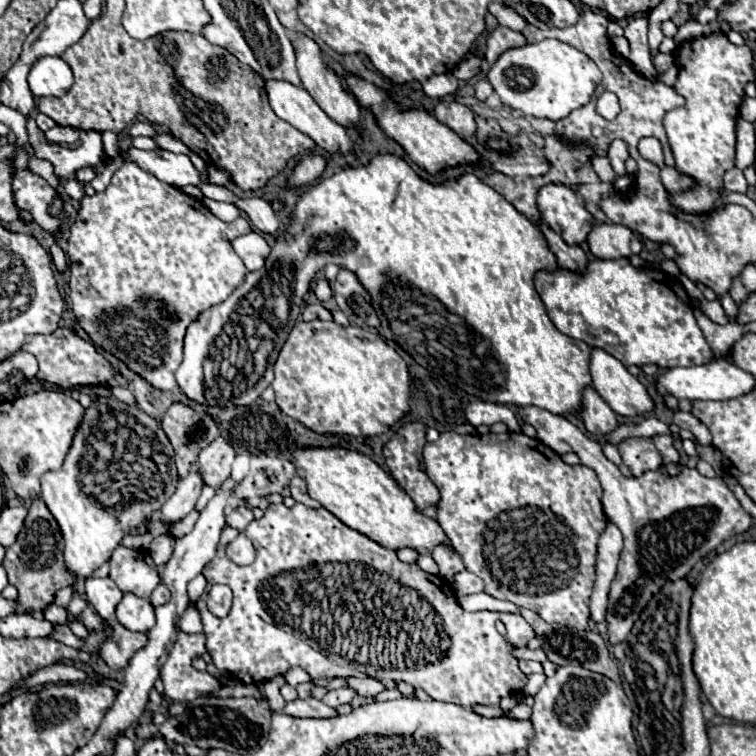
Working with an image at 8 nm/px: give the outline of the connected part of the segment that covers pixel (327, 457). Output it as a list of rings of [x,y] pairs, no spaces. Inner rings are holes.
[[[308,448],[294,452],[294,464],[306,470],[308,494],[330,510],[346,526],[390,550],[412,548],[418,554],[432,554],[438,544],[450,544],[442,526],[418,512],[414,500],[398,488],[398,482],[368,456],[346,448]]]

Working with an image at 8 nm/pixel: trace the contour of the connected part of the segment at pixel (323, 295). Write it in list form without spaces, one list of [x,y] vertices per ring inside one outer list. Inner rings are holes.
[[[326,279],[316,280],[313,291],[321,302],[328,301],[332,297],[332,290]]]

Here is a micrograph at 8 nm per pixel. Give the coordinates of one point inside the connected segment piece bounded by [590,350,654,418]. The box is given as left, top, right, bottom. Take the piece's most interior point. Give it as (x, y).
(623, 393)

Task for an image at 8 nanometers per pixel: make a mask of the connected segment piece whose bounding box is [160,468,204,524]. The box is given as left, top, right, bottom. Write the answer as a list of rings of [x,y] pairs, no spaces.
[[[192,468],[182,480],[178,480],[178,488],[172,494],[172,498],[162,506],[160,516],[166,524],[174,524],[178,520],[182,520],[188,512],[194,510],[194,504],[200,496],[200,490],[204,486],[202,474],[198,472],[198,468]]]

